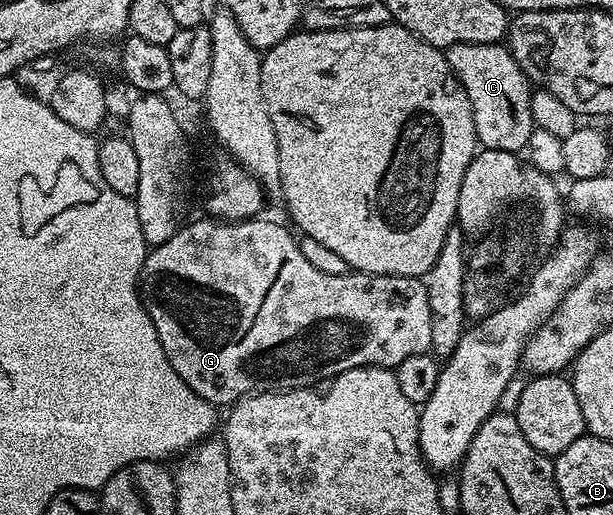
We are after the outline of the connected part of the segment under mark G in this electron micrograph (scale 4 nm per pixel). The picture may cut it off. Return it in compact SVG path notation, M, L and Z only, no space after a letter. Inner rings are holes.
M204 219L182 224L171 239L162 245L154 245L146 252L145 262L141 268L139 292L151 323L155 323L155 331L159 343L163 343L163 351L175 371L186 381L196 393L210 401L215 407L232 407L242 397L258 391L280 391L283 389L308 389L320 386L330 379L338 377L343 371L363 367L364 365L380 365L395 367L403 363L403 359L411 359L411 355L428 353L431 343L431 303L427 303L427 291L424 280L415 277L388 277L374 273L350 271L343 275L326 275L317 270L303 255L298 238L292 237L277 221L219 221Z

